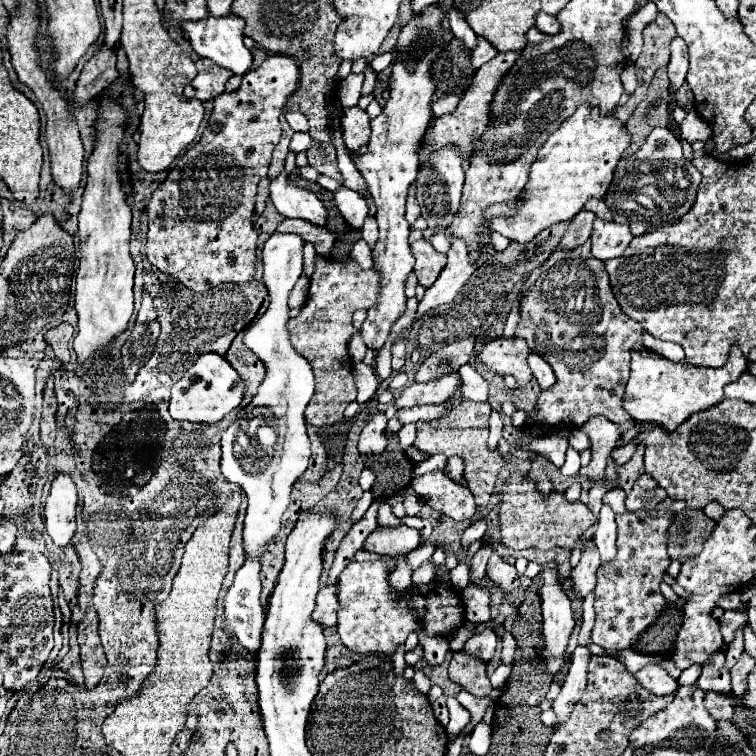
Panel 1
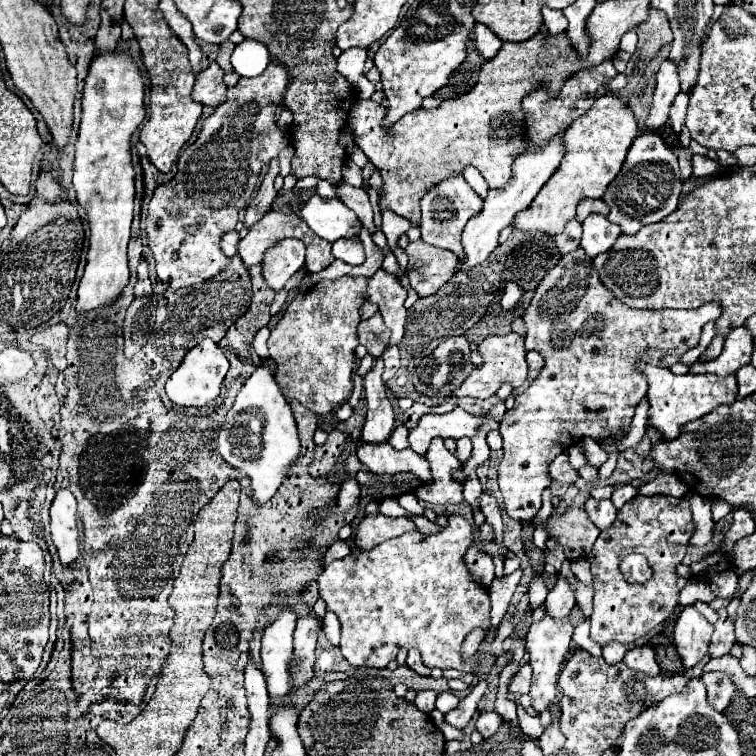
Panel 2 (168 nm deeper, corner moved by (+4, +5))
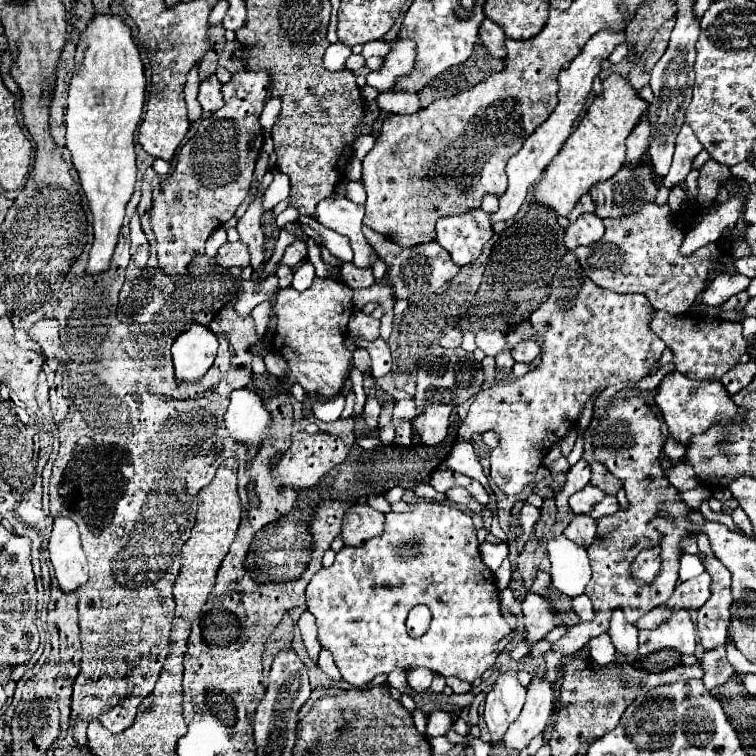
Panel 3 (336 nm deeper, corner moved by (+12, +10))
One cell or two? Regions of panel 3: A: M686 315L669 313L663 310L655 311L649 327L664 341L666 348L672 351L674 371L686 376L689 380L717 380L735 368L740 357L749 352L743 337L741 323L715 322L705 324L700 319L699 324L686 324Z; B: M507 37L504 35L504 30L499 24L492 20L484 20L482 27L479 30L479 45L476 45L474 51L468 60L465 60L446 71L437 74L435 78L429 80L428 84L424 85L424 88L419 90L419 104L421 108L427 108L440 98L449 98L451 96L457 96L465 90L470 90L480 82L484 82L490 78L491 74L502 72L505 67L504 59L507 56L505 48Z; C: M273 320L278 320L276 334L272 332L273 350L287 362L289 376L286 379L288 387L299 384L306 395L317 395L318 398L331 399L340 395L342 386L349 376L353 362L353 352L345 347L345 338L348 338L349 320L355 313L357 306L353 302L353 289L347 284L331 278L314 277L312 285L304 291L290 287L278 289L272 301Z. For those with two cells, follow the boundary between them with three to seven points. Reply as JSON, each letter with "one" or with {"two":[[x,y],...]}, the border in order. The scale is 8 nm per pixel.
{"A":"one","B":{"two":[[480,44],[492,56],[503,59]]},"C":"one"}

